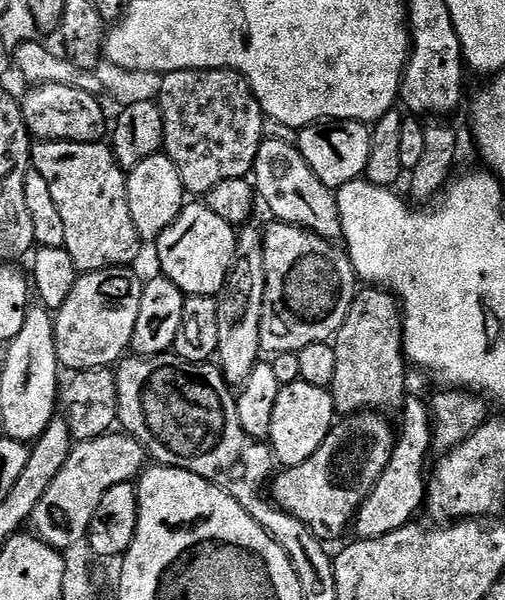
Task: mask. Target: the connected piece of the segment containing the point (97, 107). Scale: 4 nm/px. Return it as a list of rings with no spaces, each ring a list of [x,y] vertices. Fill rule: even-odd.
[[[42,83],[32,86],[24,99],[21,99],[23,123],[32,140],[52,143],[102,143],[109,131],[109,115],[103,112],[100,96],[87,93],[70,85]]]

